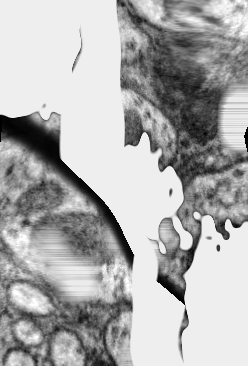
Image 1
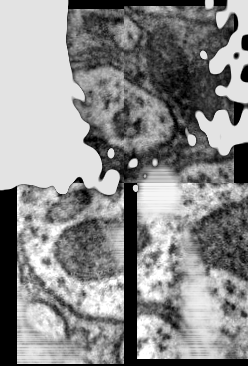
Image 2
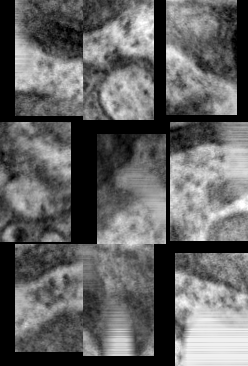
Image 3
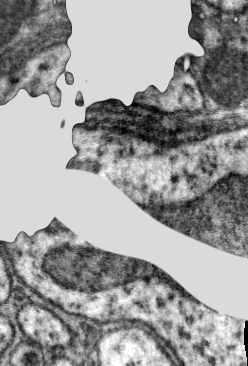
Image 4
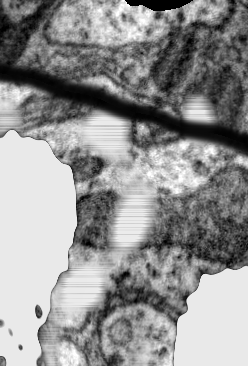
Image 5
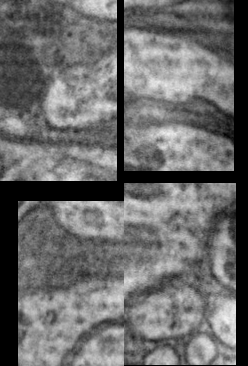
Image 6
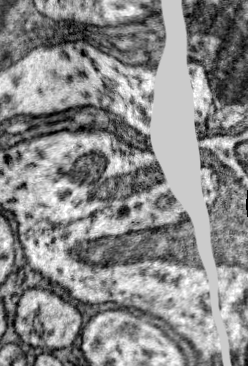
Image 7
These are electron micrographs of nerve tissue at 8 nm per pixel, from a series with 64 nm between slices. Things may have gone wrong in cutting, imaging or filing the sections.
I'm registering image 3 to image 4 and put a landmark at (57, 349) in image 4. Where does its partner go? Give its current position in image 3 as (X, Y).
(48, 221)

